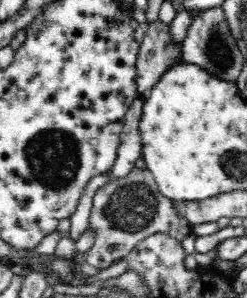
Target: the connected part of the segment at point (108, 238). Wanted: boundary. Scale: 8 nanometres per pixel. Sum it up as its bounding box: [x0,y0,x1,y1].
[84,167,190,270]

